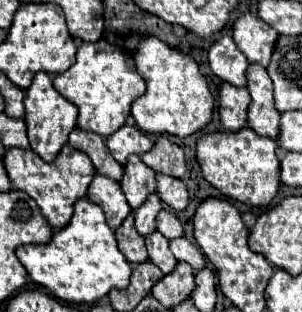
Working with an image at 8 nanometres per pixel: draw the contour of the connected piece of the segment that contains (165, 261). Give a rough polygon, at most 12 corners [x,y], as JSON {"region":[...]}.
{"region":[[159,231],[145,237],[149,261],[165,275],[177,265]]}

